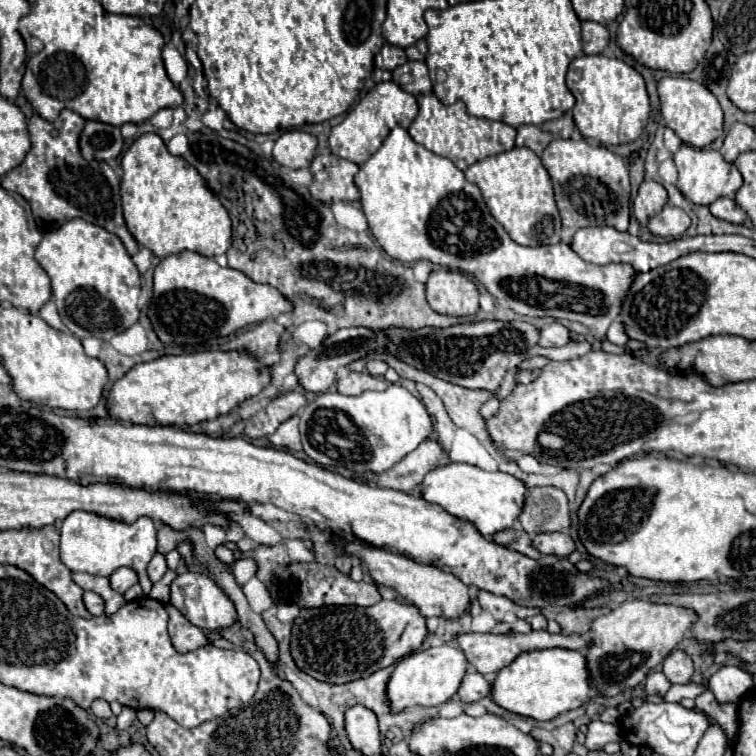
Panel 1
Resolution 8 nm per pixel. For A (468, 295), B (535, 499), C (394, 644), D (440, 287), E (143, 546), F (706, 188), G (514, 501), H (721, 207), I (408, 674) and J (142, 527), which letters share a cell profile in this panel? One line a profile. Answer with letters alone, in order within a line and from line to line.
A D
B
C
E J
F
G
H
I

